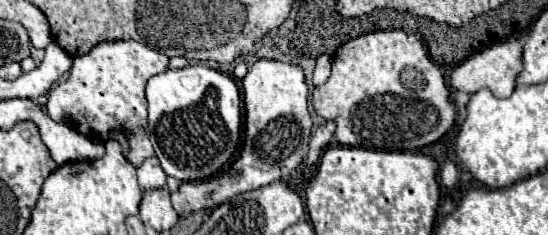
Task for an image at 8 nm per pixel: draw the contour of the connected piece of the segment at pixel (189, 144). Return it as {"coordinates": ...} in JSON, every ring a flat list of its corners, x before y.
{"coordinates":[[208,66,156,74,146,86,148,134,162,170,184,182,206,180,230,164,242,146,242,106,236,82]]}

